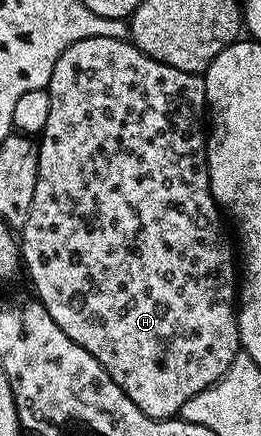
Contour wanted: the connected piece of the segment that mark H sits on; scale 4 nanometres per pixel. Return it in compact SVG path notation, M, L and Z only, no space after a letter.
M86 37L82 41L74 41L74 45L70 45L70 49L66 49L58 57L58 61L54 65L54 73L50 73L50 81L46 88L47 95L48 112L44 115L44 132L38 135L38 181L34 185L34 201L30 205L30 217L26 217L26 225L18 235L23 270L26 275L28 271L28 279L32 282L33 289L36 290L35 298L44 306L46 313L50 313L50 317L54 317L54 325L58 325L58 329L62 329L62 333L66 333L66 337L70 337L70 341L82 345L82 349L86 349L86 353L90 353L90 357L94 357L94 361L98 361L98 365L102 365L102 369L106 369L106 373L110 373L114 385L118 385L118 389L122 389L122 393L126 393L126 397L130 397L130 401L134 401L134 405L138 405L138 409L142 409L142 413L146 413L151 419L170 419L179 416L182 405L186 405L186 401L190 401L190 397L202 393L202 389L206 389L217 383L219 379L223 379L224 374L230 369L234 357L241 354L242 351L240 330L236 320L238 314L238 263L234 258L233 244L232 247L228 244L228 235L224 232L225 220L222 218L221 208L217 207L212 191L208 187L208 140L206 126L204 127L206 100L203 78L200 75L186 73L182 69L174 69L157 59L151 59L146 53L139 51L128 39Z

